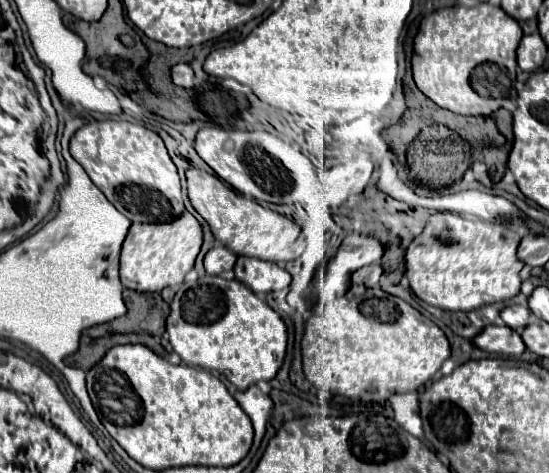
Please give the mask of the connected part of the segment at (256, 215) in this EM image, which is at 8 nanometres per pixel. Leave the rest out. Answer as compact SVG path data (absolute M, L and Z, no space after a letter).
M199 168L187 170L187 194L189 194L191 206L209 224L215 240L223 242L237 256L253 256L269 262L289 260L291 244L301 234L301 228L293 220L277 214L275 210L263 208L255 200L235 192L217 176L211 176Z

